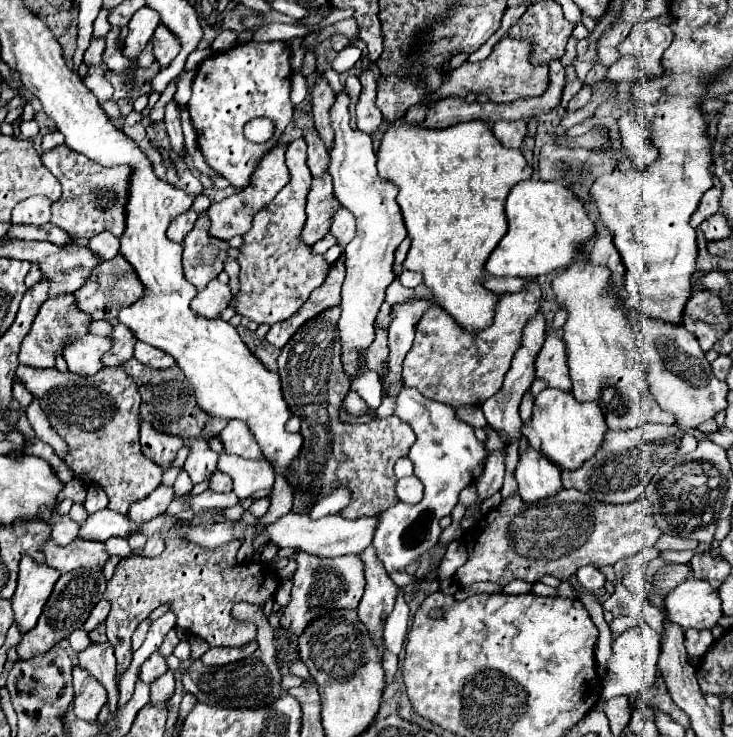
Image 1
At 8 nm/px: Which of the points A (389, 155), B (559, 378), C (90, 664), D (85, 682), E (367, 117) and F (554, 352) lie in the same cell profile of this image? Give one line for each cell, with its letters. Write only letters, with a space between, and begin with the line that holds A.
A
B F
C
D
E

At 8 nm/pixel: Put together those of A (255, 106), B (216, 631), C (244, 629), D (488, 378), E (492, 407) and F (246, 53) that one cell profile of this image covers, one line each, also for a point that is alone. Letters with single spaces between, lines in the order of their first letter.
A F
B C
D
E

